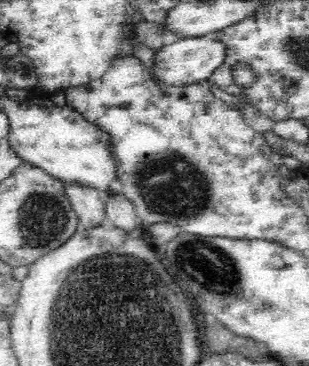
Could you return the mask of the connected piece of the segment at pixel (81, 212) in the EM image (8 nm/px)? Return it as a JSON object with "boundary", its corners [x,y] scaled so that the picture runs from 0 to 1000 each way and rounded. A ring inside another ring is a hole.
{"boundary":[[[217,500],[210,527],[252,587],[259,617],[301,626],[340,607],[346,555],[330,527],[298,511],[246,500]]]}

